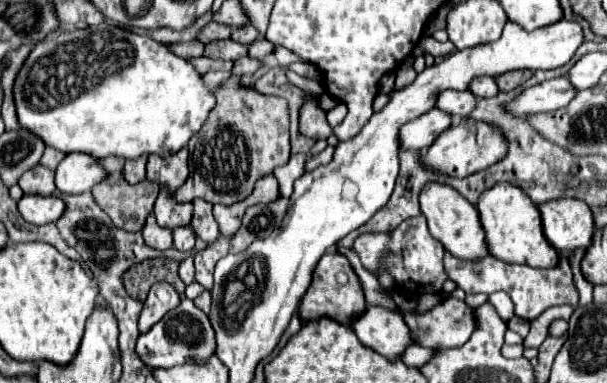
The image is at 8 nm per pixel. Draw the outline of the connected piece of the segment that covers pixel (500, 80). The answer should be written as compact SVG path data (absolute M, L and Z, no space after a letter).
M514 70L514 72L506 72L504 76L498 76L496 78L496 84L502 92L508 92L508 90L514 90L518 88L522 82L526 82L528 78L532 76L530 70Z

